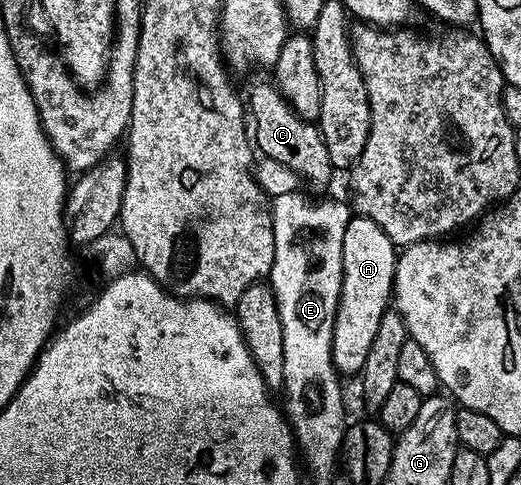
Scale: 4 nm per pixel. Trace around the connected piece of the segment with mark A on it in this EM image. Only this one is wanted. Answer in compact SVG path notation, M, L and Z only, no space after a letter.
M353 216L343 234L343 286L340 290L340 304L337 307L336 322L333 327L332 360L340 375L358 375L371 350L372 339L379 330L380 319L387 311L392 299L397 248L382 232L382 228L365 217Z

